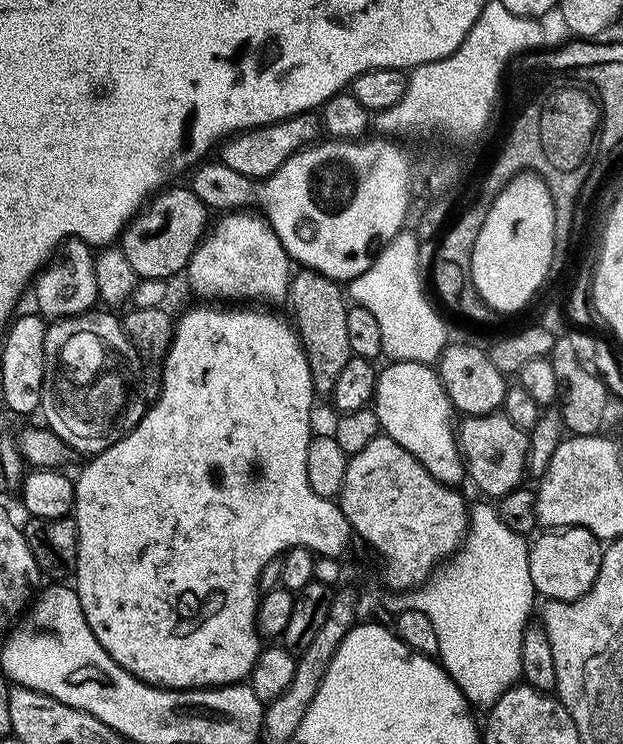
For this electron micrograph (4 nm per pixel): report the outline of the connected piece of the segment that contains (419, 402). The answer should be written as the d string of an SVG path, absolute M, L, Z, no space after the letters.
M405 360L391 361L386 364L386 368L383 368L377 373L375 395L373 396L372 409L376 413L376 417L379 420L381 431L391 437L392 440L398 442L403 449L410 451L416 458L425 466L426 470L429 470L430 474L434 478L438 478L443 484L451 484L453 486L459 485L459 481L466 476L466 465L463 459L463 453L460 451L459 435L456 429L456 411L449 400L449 396L445 392L445 388L441 384L439 373L429 364L418 362L406 362Z

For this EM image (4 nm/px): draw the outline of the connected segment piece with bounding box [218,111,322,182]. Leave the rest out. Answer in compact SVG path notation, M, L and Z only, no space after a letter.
M315 111L299 112L296 116L287 116L273 124L263 124L261 128L247 128L244 132L227 137L219 145L218 160L219 163L230 166L230 170L235 170L239 176L245 176L250 182L263 182L275 174L282 162L286 162L300 149L309 147L321 132L322 125Z

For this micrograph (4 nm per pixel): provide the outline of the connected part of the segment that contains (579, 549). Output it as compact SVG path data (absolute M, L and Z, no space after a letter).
M561 528L545 531L543 534L545 536L537 535L531 541L528 550L530 582L541 597L549 600L582 598L582 594L586 594L590 586L594 586L594 578L598 578L598 570L604 557L602 542L585 528Z

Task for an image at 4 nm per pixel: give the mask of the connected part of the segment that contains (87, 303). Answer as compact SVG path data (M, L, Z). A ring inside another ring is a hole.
M69 237L56 250L49 264L37 273L32 286L37 313L48 322L80 316L91 311L99 301L95 253L83 240Z

